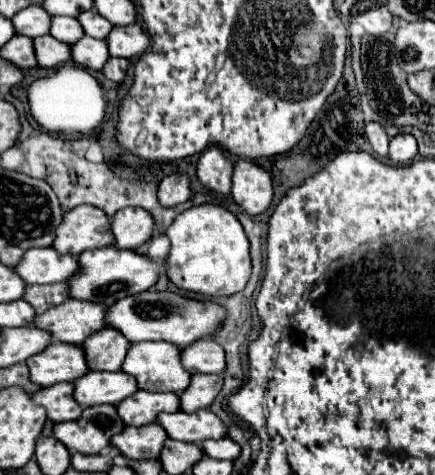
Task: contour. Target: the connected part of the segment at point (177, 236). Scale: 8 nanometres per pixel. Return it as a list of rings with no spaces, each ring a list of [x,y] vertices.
[[[220,204],[192,206],[176,216],[166,230],[172,248],[166,258],[168,278],[184,290],[200,292],[206,296],[226,296],[240,292],[252,272],[250,242],[238,218]]]

